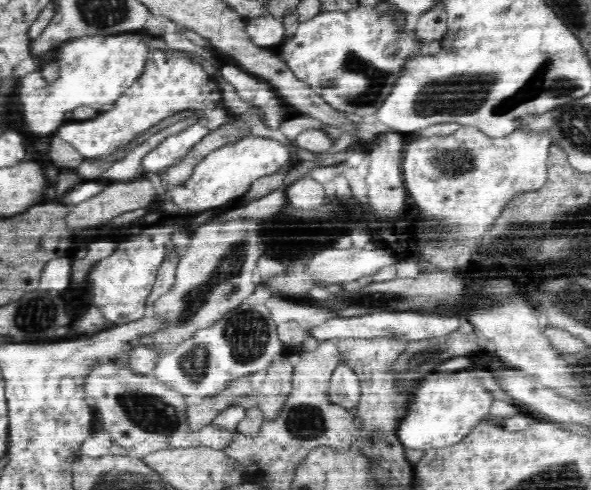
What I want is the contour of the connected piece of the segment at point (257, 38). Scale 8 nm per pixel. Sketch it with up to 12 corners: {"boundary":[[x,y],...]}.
{"boundary":[[277,18],[247,19],[251,41],[262,48],[278,49],[287,39]]}

